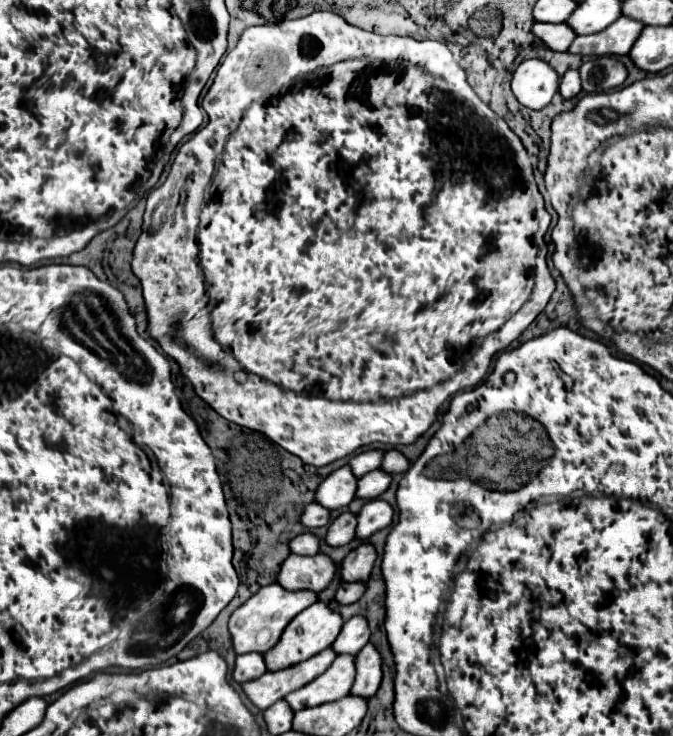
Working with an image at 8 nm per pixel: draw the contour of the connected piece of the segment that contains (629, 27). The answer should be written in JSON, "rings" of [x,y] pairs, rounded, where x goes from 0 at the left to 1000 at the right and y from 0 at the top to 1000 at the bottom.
{"rings":[[[921,23],[912,34],[903,34],[895,45],[865,48],[847,58],[844,72],[895,77],[895,75],[930,75],[942,56],[948,53],[957,34],[951,29],[939,29],[933,23]]]}

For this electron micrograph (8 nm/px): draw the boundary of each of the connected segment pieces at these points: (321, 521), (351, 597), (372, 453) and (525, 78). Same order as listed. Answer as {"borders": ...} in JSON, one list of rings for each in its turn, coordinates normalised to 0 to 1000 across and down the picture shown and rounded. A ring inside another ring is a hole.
{"borders":[[[[461,683],[455,686],[446,708],[449,708],[449,716],[455,719],[470,719],[470,716],[481,716],[490,705],[490,694],[484,694],[481,689],[470,686],[470,683]]],[[[508,792],[496,806],[496,817],[502,817],[505,822],[520,822],[532,817],[538,806],[541,806],[541,792]]],[[[550,610],[550,613],[541,613],[541,615],[535,615],[535,618],[526,618],[517,632],[520,632],[526,648],[535,651],[535,648],[541,648],[544,643],[562,637],[565,629],[568,629],[568,621],[571,621],[571,613]]],[[[785,80],[767,96],[761,107],[761,126],[785,148],[808,148],[829,124],[832,105],[805,80]]]]}

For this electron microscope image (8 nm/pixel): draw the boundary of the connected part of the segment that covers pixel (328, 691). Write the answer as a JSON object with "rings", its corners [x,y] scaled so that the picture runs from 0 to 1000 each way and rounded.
{"rings":[[[502,890],[496,901],[475,920],[470,920],[464,928],[452,931],[449,936],[428,942],[422,952],[431,958],[434,966],[502,952],[520,942],[520,933],[526,928],[526,914],[529,914],[526,893]]]}

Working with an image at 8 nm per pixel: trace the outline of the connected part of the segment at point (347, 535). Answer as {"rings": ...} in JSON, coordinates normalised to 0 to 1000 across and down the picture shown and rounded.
{"rings":[[[508,697],[502,700],[484,724],[484,740],[490,743],[508,743],[517,740],[526,732],[526,716],[529,716],[529,700],[526,697]]]}

